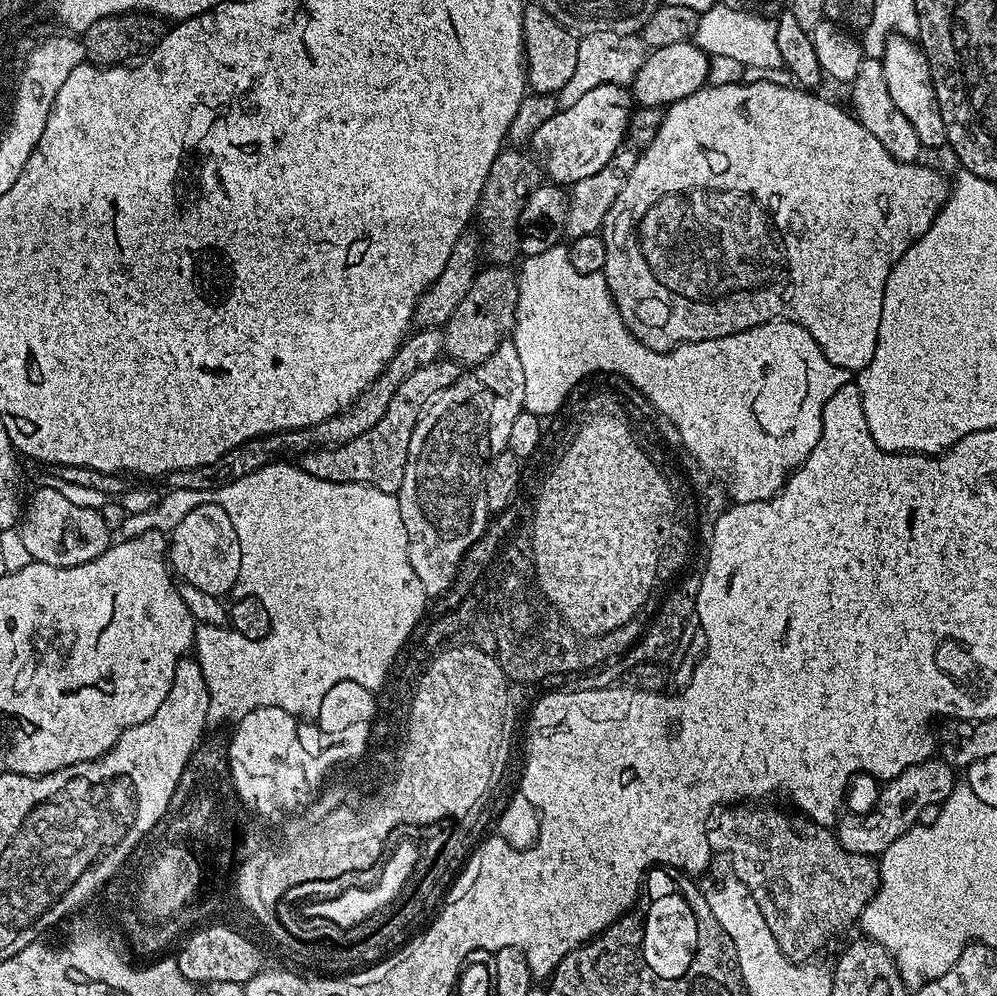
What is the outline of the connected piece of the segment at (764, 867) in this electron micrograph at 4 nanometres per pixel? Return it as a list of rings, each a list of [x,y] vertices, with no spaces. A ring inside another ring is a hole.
[[[796,814],[788,815],[788,824],[794,830],[796,838],[786,838],[786,842],[772,842],[773,846],[766,846],[766,852],[750,852],[750,862],[744,866],[742,864],[742,874],[738,877],[746,887],[754,894],[754,898],[758,902],[758,910],[762,910],[762,918],[766,918],[766,926],[770,926],[770,934],[774,934],[774,942],[778,942],[778,950],[782,950],[782,954],[786,954],[788,960],[797,962],[808,962],[831,942],[835,936],[840,936],[847,930],[851,924],[855,925],[859,921],[860,916],[866,910],[866,906],[874,897],[876,897],[876,888],[880,885],[880,869],[877,861],[870,856],[859,856],[850,850],[846,850],[840,845],[836,838],[836,833],[831,827],[823,824],[817,824],[807,818],[801,818]]]

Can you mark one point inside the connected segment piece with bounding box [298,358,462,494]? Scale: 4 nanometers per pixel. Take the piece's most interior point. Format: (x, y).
(378, 458)

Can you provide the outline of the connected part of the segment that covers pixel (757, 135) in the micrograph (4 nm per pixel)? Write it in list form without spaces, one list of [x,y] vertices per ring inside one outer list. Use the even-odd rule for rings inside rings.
[[[752,80],[749,84],[715,84],[712,82],[699,88],[694,94],[667,105],[662,122],[655,125],[656,133],[653,134],[652,141],[645,146],[644,153],[642,150],[637,155],[636,165],[631,170],[630,176],[626,178],[621,193],[610,206],[602,227],[604,245],[606,246],[606,262],[602,275],[604,281],[608,283],[608,288],[612,291],[612,300],[618,306],[618,310],[622,314],[626,326],[634,334],[634,338],[638,338],[638,342],[642,342],[648,348],[653,348],[655,352],[667,352],[669,348],[675,348],[678,344],[693,344],[703,340],[726,338],[730,334],[738,334],[742,330],[756,328],[771,320],[789,320],[807,329],[810,338],[814,338],[814,342],[818,342],[822,354],[826,354],[826,358],[830,358],[830,362],[834,362],[834,366],[845,368],[850,374],[859,374],[868,365],[870,358],[874,358],[874,346],[878,342],[878,326],[882,326],[882,298],[886,290],[886,278],[890,278],[890,270],[898,262],[898,258],[902,258],[902,254],[906,254],[906,250],[914,241],[924,239],[926,230],[930,230],[930,226],[940,215],[940,207],[948,201],[950,180],[949,177],[944,177],[938,169],[927,168],[924,162],[915,164],[898,162],[898,158],[894,158],[890,154],[890,150],[886,150],[886,146],[882,146],[882,142],[878,142],[878,138],[874,138],[874,134],[870,134],[870,130],[866,130],[866,126],[862,126],[851,111],[843,112],[838,105],[831,104],[830,101],[823,100],[820,96],[815,96],[817,94],[815,91],[805,90],[800,86],[793,87],[791,88],[788,84],[775,84],[772,80]]]

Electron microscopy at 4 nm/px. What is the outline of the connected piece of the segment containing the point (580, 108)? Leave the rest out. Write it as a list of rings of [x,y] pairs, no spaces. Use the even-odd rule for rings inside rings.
[[[603,84],[594,86],[587,94],[582,94],[578,102],[569,108],[560,108],[532,136],[530,148],[540,155],[544,172],[549,181],[561,186],[571,186],[602,170],[606,162],[614,158],[625,143],[628,119],[634,109],[634,97],[623,84]]]

